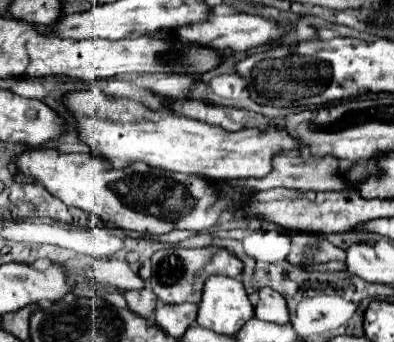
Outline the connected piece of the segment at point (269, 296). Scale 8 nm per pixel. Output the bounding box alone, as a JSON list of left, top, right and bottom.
[254,287,290,325]

